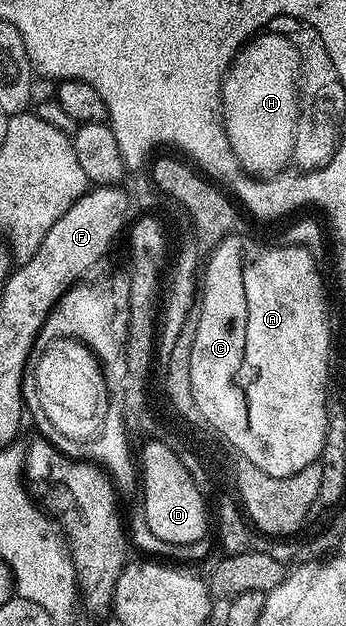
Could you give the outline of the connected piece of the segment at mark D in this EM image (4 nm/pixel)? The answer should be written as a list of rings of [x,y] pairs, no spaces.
[[[150,444],[147,448],[143,448],[139,451],[139,498],[140,501],[145,501],[143,503],[143,509],[145,512],[145,518],[147,522],[147,528],[151,530],[151,532],[159,538],[159,540],[167,541],[168,539],[173,539],[174,542],[183,542],[184,544],[191,544],[192,541],[197,541],[200,538],[206,537],[207,529],[209,526],[209,516],[211,520],[211,514],[208,509],[204,509],[201,506],[201,501],[199,497],[197,497],[197,491],[193,489],[192,482],[189,482],[190,477],[188,476],[188,470],[183,464],[180,463],[180,456],[176,453],[175,450],[172,450],[168,447],[167,444]]]

